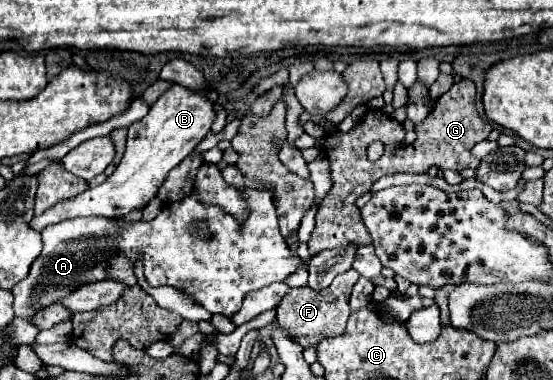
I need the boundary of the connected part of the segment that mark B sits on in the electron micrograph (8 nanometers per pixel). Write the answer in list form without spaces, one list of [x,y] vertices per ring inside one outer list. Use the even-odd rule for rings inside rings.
[[[173,84],[149,110],[149,114],[129,126],[127,148],[123,160],[103,184],[87,188],[81,196],[73,200],[61,200],[53,208],[45,210],[41,216],[31,220],[31,228],[41,232],[49,224],[63,222],[77,216],[127,216],[135,208],[143,208],[159,190],[169,170],[175,168],[185,156],[189,156],[195,146],[209,134],[215,122],[215,102],[201,92],[189,92],[181,84]]]

